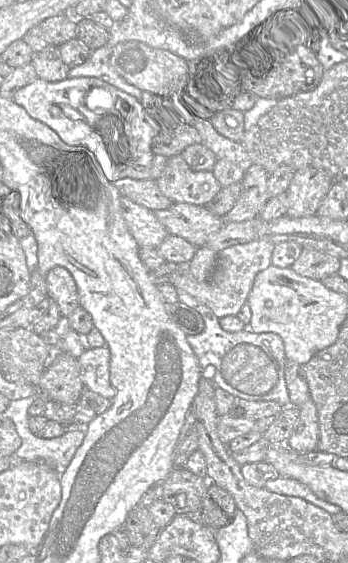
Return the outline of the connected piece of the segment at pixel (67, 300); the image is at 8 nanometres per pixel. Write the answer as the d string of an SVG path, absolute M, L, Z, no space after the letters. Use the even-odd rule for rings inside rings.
M57 266L46 274L47 295L54 300L63 317L69 317L80 308L76 282L70 272Z

